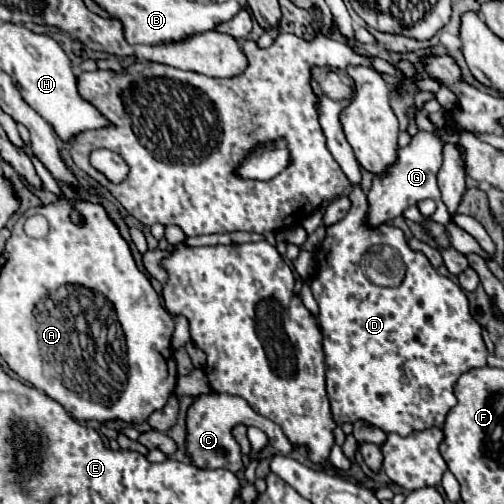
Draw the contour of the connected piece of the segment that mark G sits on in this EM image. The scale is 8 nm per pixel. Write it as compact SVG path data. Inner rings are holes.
M419 130L411 142L399 150L401 158L397 158L397 162L389 168L389 174L379 178L375 176L373 178L373 186L367 194L367 202L369 202L369 210L367 210L367 220L365 224L367 226L381 226L381 224L387 224L391 222L393 218L401 216L401 212L409 206L415 206L417 202L429 198L429 200L439 200L441 198L441 192L439 192L439 186L437 186L437 172L443 164L443 146L445 144L453 144L461 154L465 150L461 150L461 134L459 130Z

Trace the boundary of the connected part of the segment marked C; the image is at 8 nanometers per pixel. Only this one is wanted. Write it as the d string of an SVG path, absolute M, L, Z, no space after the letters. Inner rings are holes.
M213 392L207 396L199 396L187 412L187 454L191 456L193 464L199 468L225 468L231 472L239 472L243 468L241 452L239 452L239 444L231 436L231 428L235 424L255 426L263 430L267 434L269 444L283 455L293 450L293 444L289 442L289 438L283 434L281 428L269 418L257 414L243 398Z

